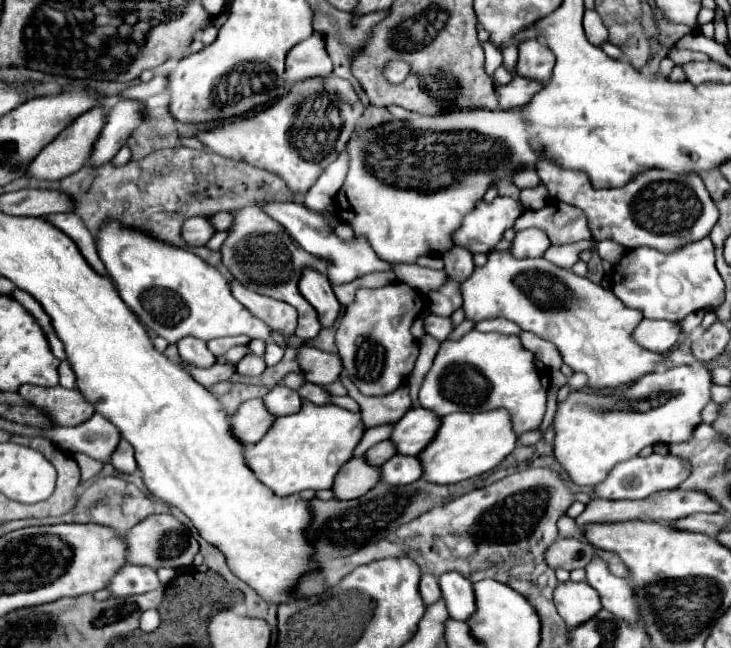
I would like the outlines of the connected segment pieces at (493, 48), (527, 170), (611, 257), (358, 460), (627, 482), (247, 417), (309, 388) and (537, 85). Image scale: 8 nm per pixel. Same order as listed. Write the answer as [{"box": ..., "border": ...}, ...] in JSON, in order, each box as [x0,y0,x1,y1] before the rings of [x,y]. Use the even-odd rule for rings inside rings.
[{"box":[479,39,503,75],"border":[[[479,39],[485,53],[485,57],[487,57],[487,61],[485,61],[485,69],[487,69],[487,73],[489,75],[493,75],[493,71],[503,63],[503,55],[501,55],[501,49],[495,45],[495,43],[491,43],[489,39],[487,41],[481,41]]]},{"box":[513,167,539,189],"border":[[[523,167],[523,169],[515,169],[515,171],[513,171],[513,183],[515,183],[519,189],[535,187],[535,185],[539,183],[539,177],[537,177],[537,173],[535,173],[531,167]]]},{"box":[597,239,627,265],"border":[[[611,239],[599,241],[599,243],[597,243],[597,249],[599,249],[601,259],[609,261],[611,265],[617,265],[617,261],[621,261],[621,257],[627,253],[627,247],[623,247],[621,243],[615,243],[615,241],[611,241]]]},{"box":[333,455,381,499],"border":[[[363,455],[353,457],[337,473],[333,491],[337,499],[357,499],[367,491],[371,491],[379,483],[379,479],[381,479],[379,467],[369,465]]]},{"box":[594,453,691,499],"border":[[[653,453],[649,457],[633,457],[617,465],[601,485],[595,485],[594,492],[597,497],[603,499],[645,499],[651,493],[667,491],[667,487],[675,489],[679,483],[683,483],[689,477],[689,469],[691,465],[687,461],[675,459],[673,455],[663,457]]]},{"box":[231,399,277,445],"border":[[[251,399],[243,403],[235,415],[231,415],[231,427],[245,445],[251,445],[261,441],[275,419],[277,417],[273,417],[273,413],[265,409],[263,399]]]},{"box":[297,383,329,405],"border":[[[313,383],[301,385],[301,387],[297,389],[297,393],[299,393],[303,399],[307,399],[307,401],[311,401],[311,403],[315,403],[315,405],[325,405],[325,403],[329,403],[329,393],[327,393],[323,387],[313,385]]]},{"box":[499,77,545,109],"border":[[[515,77],[509,85],[499,87],[499,109],[515,109],[527,105],[531,97],[545,87],[541,81],[529,81],[525,77]]]}]

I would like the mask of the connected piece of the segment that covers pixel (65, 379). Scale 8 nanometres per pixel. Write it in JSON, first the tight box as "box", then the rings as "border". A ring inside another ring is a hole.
{"box":[59,359,75,389],"border":[[[67,359],[61,361],[61,365],[59,365],[59,377],[61,377],[61,385],[65,389],[73,389],[75,387],[75,373],[73,373],[73,369],[71,369]]]}

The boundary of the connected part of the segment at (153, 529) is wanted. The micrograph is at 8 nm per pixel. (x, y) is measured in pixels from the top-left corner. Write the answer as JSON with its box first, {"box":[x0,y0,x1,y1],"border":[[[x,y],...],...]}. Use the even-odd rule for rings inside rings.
{"box":[127,515,199,569],"border":[[[151,515],[147,519],[143,519],[139,525],[135,525],[127,535],[127,561],[133,565],[149,565],[153,569],[159,567],[189,567],[195,559],[195,555],[199,553],[199,543],[195,541],[195,537],[189,533],[189,529],[177,521],[173,515]]]}

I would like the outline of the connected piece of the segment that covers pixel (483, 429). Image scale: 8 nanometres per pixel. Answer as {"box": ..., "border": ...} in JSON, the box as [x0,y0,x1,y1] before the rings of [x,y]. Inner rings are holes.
{"box":[419,409,517,485],"border":[[[493,409],[485,413],[451,413],[443,417],[435,439],[419,455],[419,461],[423,465],[423,477],[427,481],[447,485],[495,469],[515,447],[517,435],[513,431],[509,411]]]}

